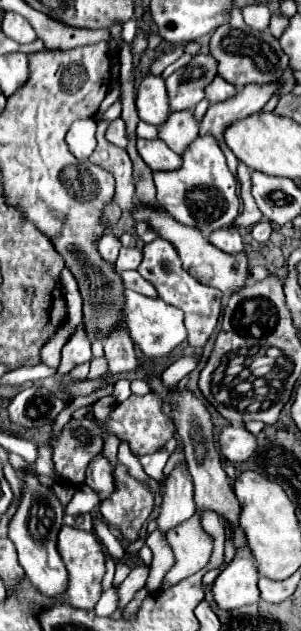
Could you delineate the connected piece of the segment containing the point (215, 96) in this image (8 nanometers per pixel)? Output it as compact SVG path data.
M216 75L216 77L212 79L212 83L206 85L204 91L206 91L206 99L208 99L210 103L220 103L222 99L228 99L230 95L234 95L236 87L234 87L232 83L226 83L226 79L222 79L220 75Z

